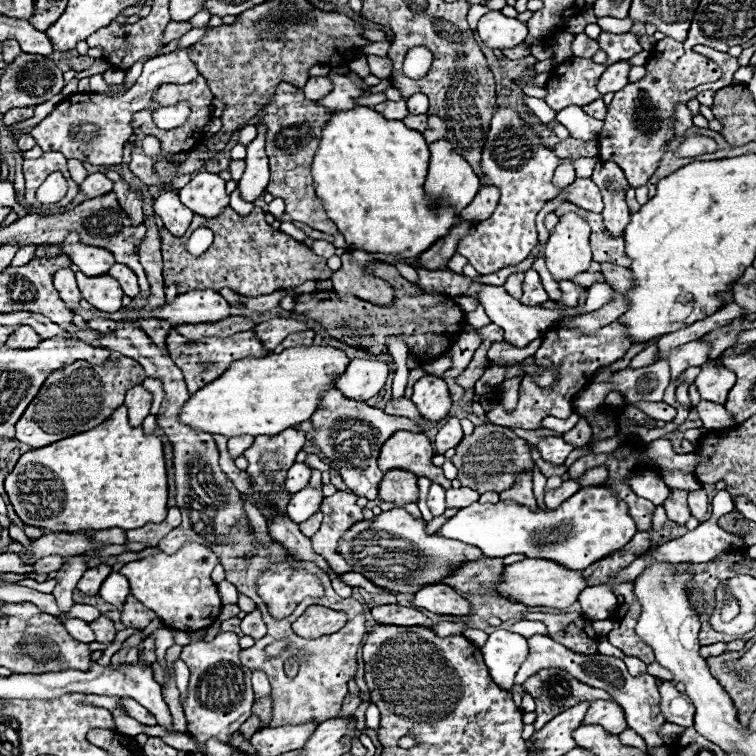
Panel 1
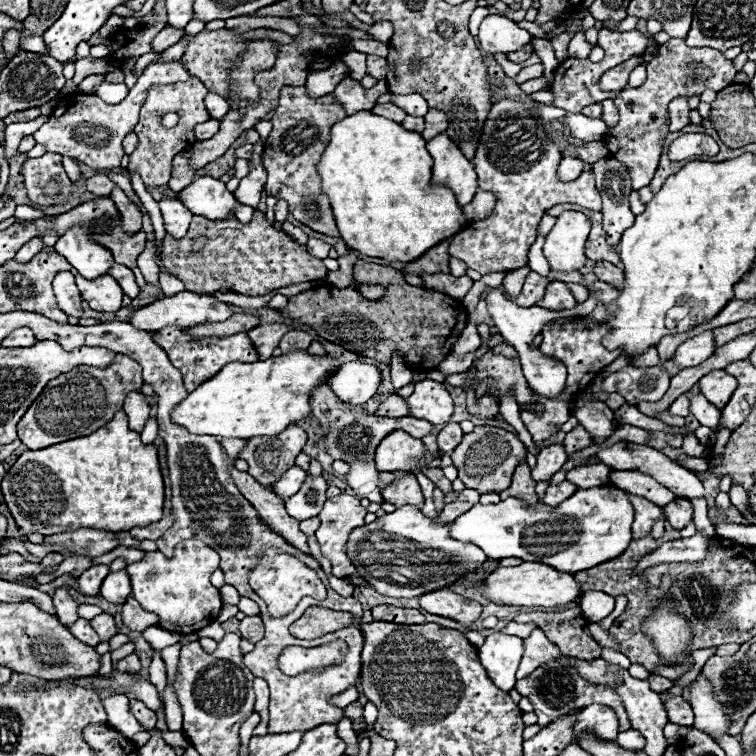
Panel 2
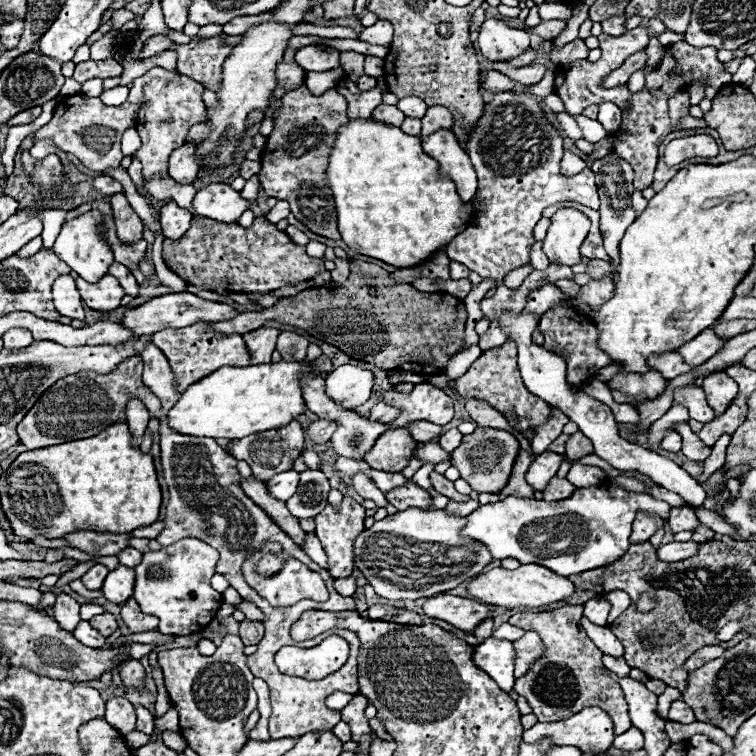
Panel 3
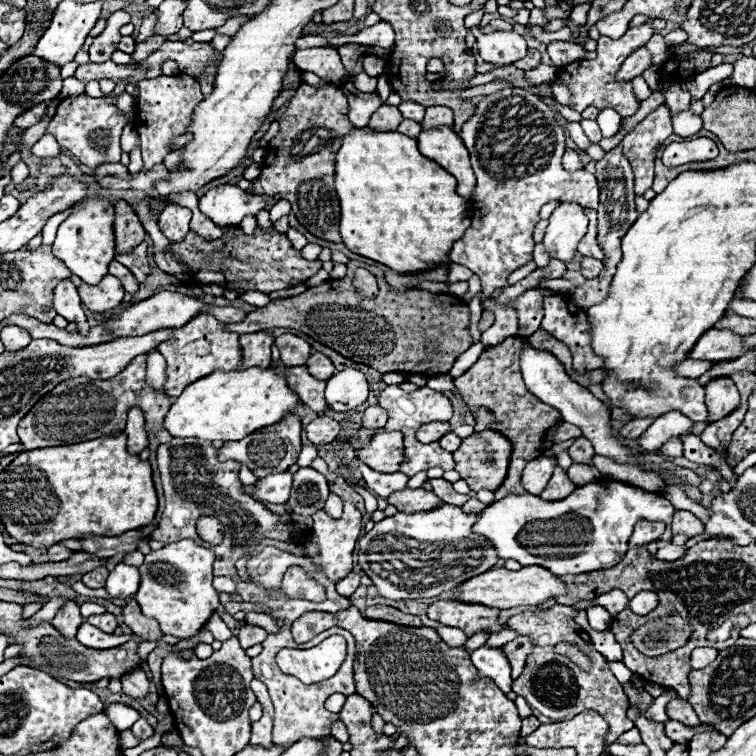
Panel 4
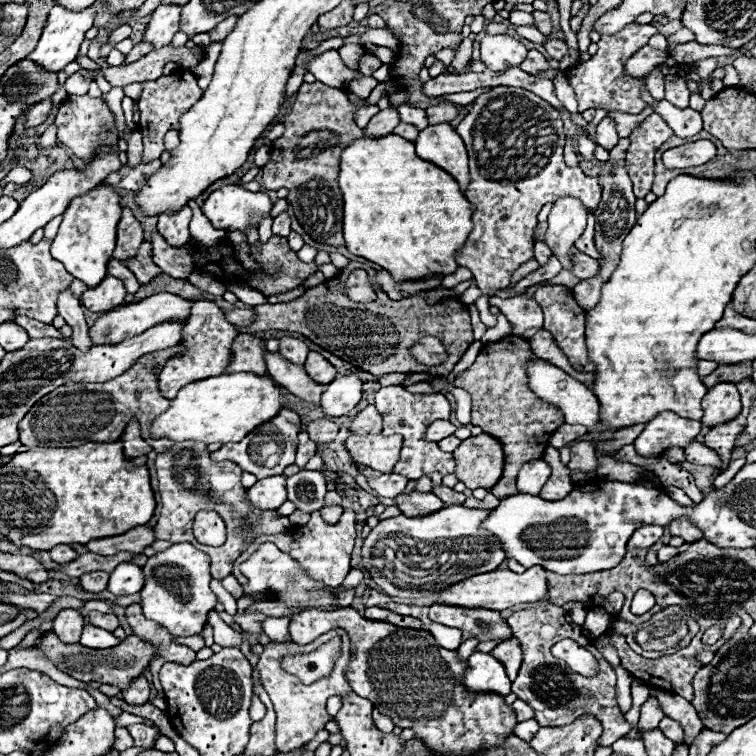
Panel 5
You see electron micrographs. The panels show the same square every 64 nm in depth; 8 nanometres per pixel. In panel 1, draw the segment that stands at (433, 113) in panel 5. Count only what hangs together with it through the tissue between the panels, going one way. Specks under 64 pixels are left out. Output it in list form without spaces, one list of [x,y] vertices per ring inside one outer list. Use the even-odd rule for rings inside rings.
[[[428,116],[428,128],[424,130],[424,138],[428,144],[442,140],[446,136],[446,122],[440,116]]]

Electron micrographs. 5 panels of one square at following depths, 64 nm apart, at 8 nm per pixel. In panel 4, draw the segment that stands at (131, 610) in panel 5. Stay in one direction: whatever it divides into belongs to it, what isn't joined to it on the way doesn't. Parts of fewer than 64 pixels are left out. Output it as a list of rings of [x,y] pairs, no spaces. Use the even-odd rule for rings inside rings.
[[[130,600],[122,608],[122,616],[132,632],[138,636],[144,636],[146,640],[160,640],[164,636],[163,632],[160,632],[159,623],[153,618],[146,618],[140,612],[140,606],[136,604],[136,600]]]

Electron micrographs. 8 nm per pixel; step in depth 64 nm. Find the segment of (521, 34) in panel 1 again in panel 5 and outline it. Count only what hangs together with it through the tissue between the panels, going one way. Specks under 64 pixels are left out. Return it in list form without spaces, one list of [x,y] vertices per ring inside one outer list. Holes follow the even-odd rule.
[[[508,34],[486,36],[480,42],[480,56],[490,70],[506,70],[524,60],[524,44]]]

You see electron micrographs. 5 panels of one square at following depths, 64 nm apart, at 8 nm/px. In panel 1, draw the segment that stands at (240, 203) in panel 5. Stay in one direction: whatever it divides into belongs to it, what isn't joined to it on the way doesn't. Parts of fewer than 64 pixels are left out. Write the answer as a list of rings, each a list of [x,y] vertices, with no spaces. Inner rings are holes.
[[[198,172],[192,180],[178,190],[180,200],[194,212],[204,218],[214,218],[230,202],[230,196],[224,192],[224,180],[218,174]]]

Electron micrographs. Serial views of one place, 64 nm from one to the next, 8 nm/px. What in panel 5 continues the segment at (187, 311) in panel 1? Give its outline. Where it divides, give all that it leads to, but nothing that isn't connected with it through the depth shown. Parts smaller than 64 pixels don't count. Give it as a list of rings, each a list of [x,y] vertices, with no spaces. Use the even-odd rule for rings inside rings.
[[[160,292],[160,294],[148,296],[140,302],[114,308],[112,312],[100,316],[94,322],[94,326],[90,326],[90,338],[94,344],[118,344],[120,340],[126,340],[128,336],[138,336],[140,332],[146,332],[148,328],[152,328],[152,324],[160,324],[164,320],[186,322],[190,316],[190,310],[192,310],[192,300],[186,300],[186,298],[170,294],[170,292]],[[234,308],[234,310],[224,312],[224,318],[226,318],[230,324],[234,324],[234,326],[248,326],[248,324],[254,320],[254,310]]]

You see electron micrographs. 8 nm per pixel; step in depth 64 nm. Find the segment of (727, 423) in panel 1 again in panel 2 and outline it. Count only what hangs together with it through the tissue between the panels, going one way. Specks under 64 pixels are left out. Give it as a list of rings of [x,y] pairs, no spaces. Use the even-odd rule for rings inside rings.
[[[688,392],[688,398],[690,398],[690,412],[698,418],[698,422],[708,428],[718,428],[722,410],[718,410],[714,404],[710,404],[702,394],[694,396]]]

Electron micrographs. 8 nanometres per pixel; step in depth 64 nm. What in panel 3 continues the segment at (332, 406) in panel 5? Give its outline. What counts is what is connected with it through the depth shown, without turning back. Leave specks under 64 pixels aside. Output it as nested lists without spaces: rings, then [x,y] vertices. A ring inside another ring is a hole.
[[[342,364],[326,376],[326,394],[344,408],[364,404],[374,388],[374,374],[354,364]]]

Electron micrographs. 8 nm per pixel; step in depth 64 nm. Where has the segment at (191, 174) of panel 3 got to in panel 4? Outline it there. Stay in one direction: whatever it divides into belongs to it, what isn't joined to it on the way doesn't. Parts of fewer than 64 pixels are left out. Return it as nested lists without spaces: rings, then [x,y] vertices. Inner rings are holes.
[[[180,148],[180,150],[172,150],[172,152],[166,156],[164,166],[166,166],[168,170],[176,172],[176,170],[182,166],[182,152],[184,152],[184,148]]]

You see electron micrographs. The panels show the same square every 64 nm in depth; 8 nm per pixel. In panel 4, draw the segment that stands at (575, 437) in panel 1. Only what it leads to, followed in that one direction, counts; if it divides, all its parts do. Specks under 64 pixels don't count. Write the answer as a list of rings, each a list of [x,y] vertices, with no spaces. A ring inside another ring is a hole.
[[[578,436],[574,440],[574,444],[568,448],[568,454],[574,460],[574,464],[590,464],[590,460],[594,456],[594,448],[592,448],[590,440],[584,440],[584,436]]]

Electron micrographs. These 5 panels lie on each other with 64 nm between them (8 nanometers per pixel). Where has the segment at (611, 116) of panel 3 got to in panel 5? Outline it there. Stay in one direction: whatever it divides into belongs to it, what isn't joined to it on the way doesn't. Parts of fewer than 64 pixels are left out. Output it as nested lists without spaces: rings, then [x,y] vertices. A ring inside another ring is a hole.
[[[604,116],[602,122],[598,124],[598,140],[596,140],[596,144],[610,150],[616,142],[618,142],[618,134],[616,134],[614,120],[610,116]]]

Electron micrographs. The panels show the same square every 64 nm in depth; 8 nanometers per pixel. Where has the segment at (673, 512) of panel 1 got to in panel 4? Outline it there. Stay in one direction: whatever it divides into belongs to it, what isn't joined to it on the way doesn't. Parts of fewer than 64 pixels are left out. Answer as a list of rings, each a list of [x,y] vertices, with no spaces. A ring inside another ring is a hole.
[[[676,510],[670,526],[672,526],[672,534],[686,534],[690,538],[704,532],[704,524],[688,510]]]

